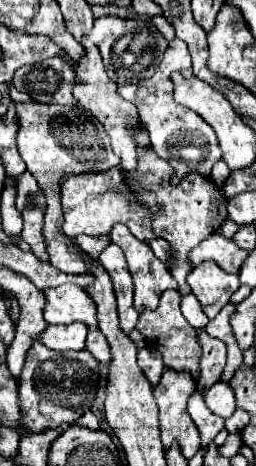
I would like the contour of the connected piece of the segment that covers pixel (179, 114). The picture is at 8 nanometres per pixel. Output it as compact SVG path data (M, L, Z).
M173 38L167 46L159 64L159 68L155 70L151 80L141 80L137 84L127 84L121 86L119 92L125 100L133 102L139 110L141 122L145 124L149 138L151 138L151 148L157 152L157 156L161 156L163 160L167 160L177 174L189 174L193 172L203 172L203 176L209 176L211 166L221 160L221 148L217 142L217 136L213 132L213 128L193 110L181 106L175 102L173 98L173 82L171 82L171 72L177 70L185 78L193 75L191 73L191 56L187 44L179 38Z

